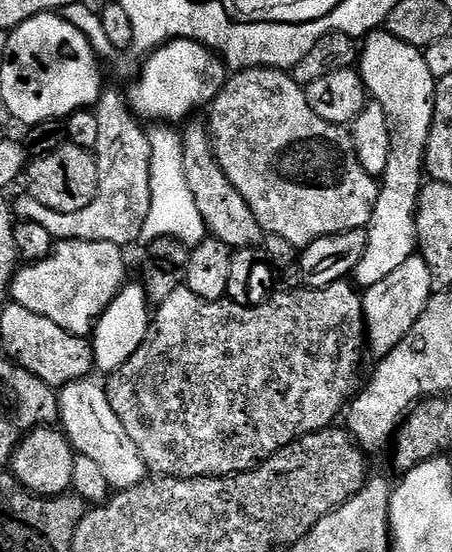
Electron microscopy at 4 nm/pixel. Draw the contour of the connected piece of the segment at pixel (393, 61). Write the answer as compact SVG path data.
M379 28L366 35L360 46L360 73L362 83L366 85L366 93L373 101L384 108L384 116L388 116L388 128L392 148L388 151L388 168L384 170L378 187L378 199L370 217L366 231L366 251L360 264L354 269L353 281L359 287L368 288L372 284L380 284L404 260L408 260L418 249L418 233L416 232L416 216L418 215L418 197L424 185L426 169L426 149L428 136L434 119L434 92L436 80L432 72L428 72L428 64L424 60L422 50L412 44L404 44L404 40L396 40L384 28Z

